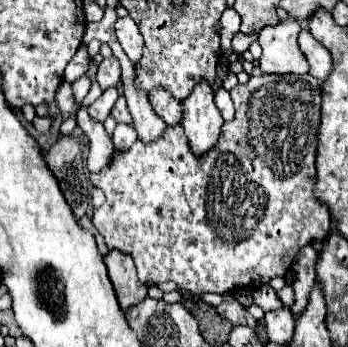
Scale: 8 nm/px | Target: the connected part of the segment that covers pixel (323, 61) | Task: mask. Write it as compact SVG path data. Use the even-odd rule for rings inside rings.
M302 29L302 35L298 37L298 43L302 45L302 51L306 53L306 59L310 63L310 75L318 77L318 81L326 81L332 73L332 55L326 51L324 45L320 45L308 29Z

